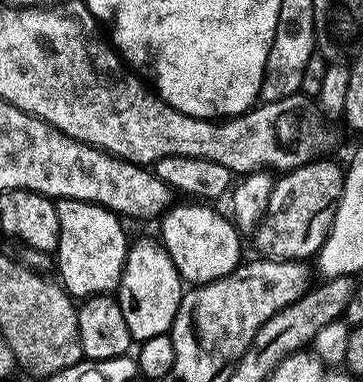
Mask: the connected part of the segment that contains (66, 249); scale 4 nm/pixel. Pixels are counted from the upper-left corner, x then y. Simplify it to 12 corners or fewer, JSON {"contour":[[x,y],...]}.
{"contour":[[58,199],[57,278],[75,300],[118,291],[120,215]]}

